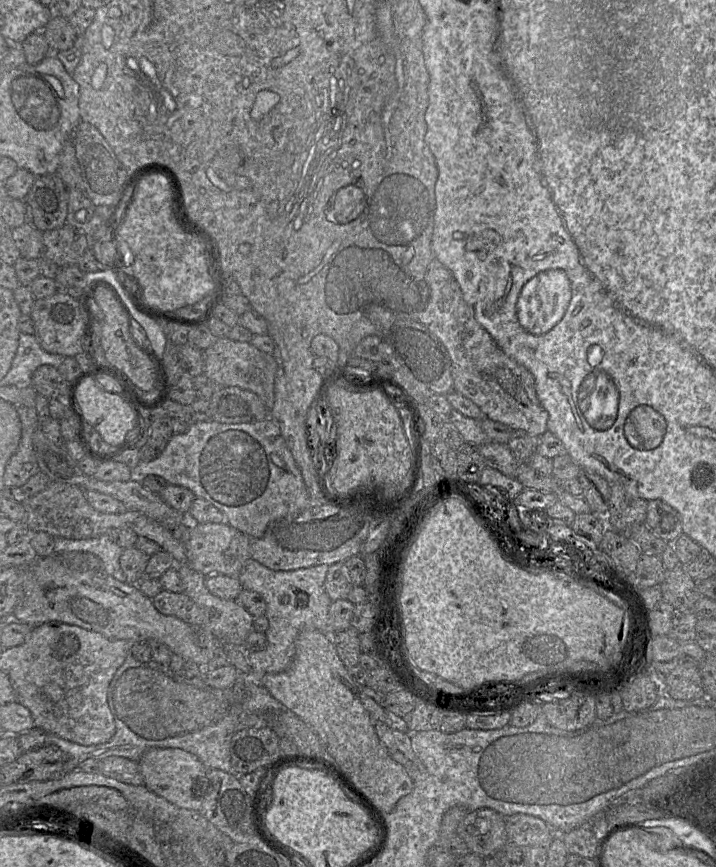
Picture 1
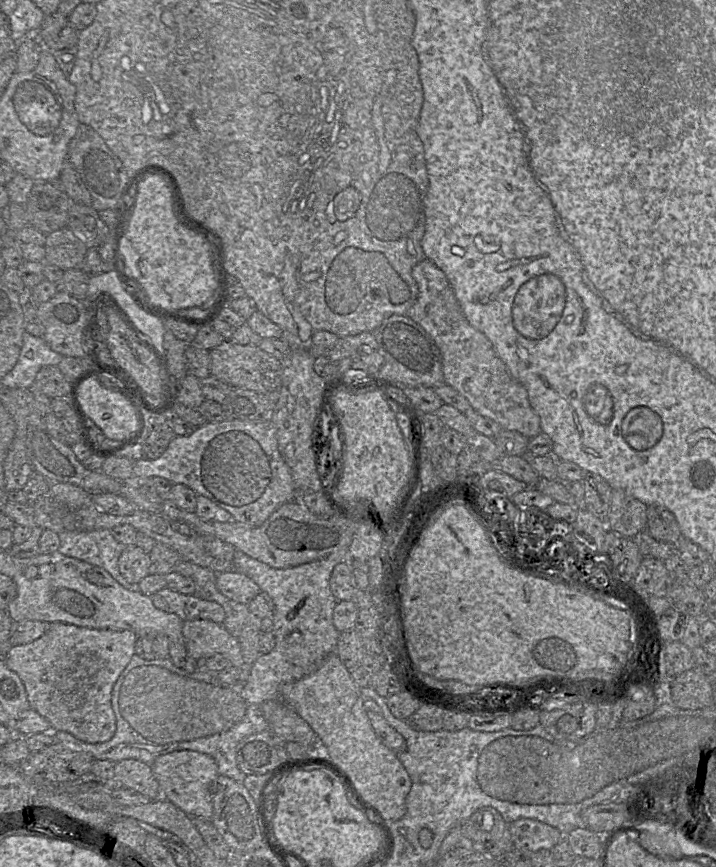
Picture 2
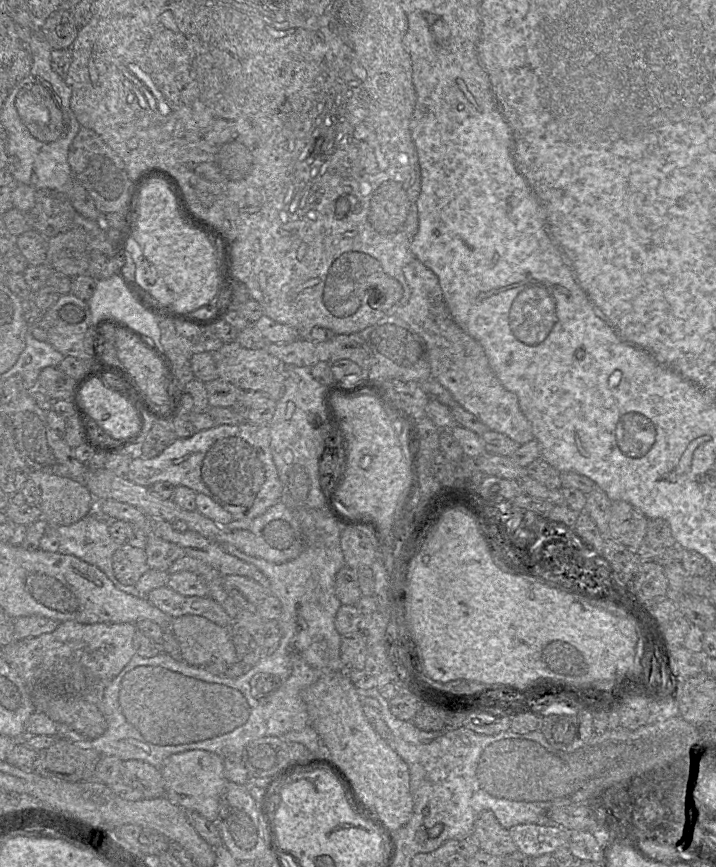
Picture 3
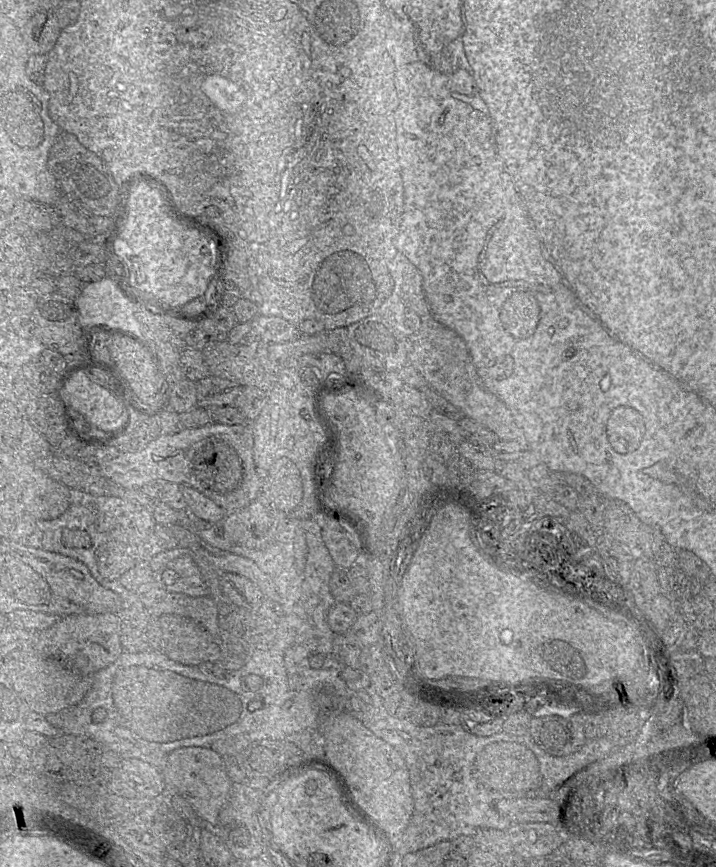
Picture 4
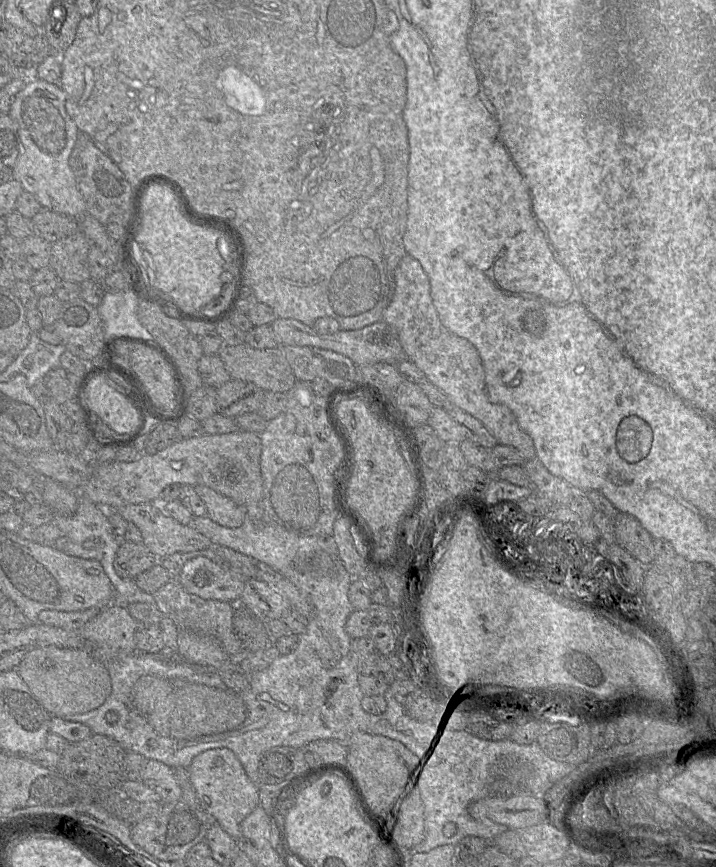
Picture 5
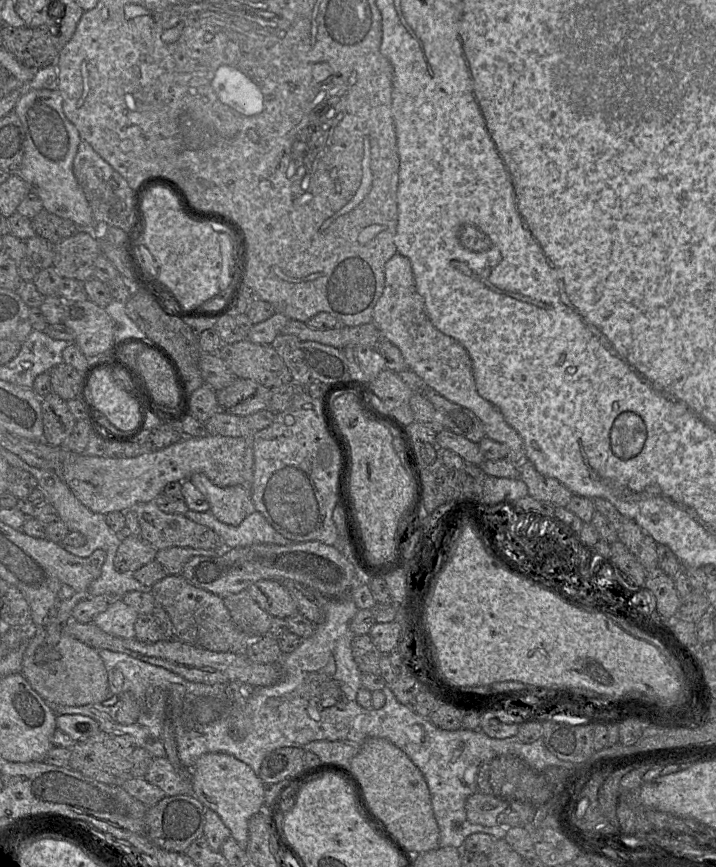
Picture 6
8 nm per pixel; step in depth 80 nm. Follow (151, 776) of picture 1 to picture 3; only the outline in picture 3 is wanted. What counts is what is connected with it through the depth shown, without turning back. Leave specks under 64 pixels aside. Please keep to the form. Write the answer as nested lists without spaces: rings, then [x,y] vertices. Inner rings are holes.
[[[205,750],[173,754],[159,769],[164,780],[165,797],[184,810],[195,811],[209,821],[216,821],[221,794],[228,782],[224,776],[223,761],[217,754]]]

